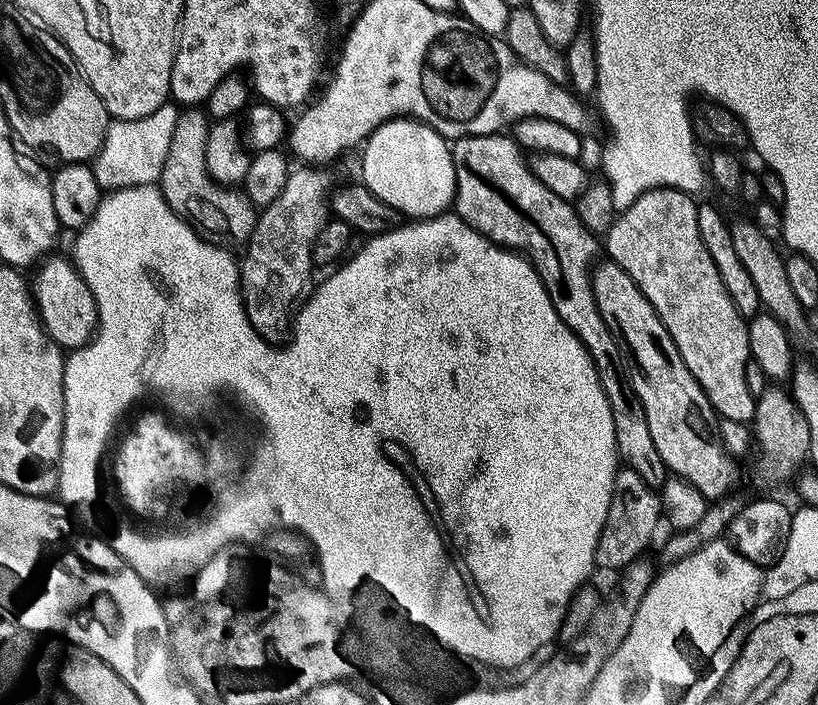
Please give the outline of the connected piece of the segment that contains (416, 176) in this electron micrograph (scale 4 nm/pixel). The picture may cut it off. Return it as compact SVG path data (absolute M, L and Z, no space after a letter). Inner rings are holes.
M397 118L372 131L364 152L362 182L404 218L427 218L447 213L456 198L454 162L449 141L428 124L411 118Z

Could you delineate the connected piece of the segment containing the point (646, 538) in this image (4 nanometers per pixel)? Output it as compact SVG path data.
M621 467L616 474L616 485L612 487L610 510L596 543L595 563L604 568L627 568L645 555L644 547L651 542L659 524L662 524L662 509L657 493L647 488L634 470Z

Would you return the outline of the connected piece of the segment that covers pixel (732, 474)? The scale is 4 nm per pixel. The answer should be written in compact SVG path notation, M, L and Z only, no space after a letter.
M603 263L591 269L594 302L598 302L598 314L602 314L602 322L606 322L610 334L614 334L614 342L618 342L634 394L638 394L642 410L646 410L650 438L654 438L662 462L671 475L690 482L690 486L695 486L709 502L725 499L740 480L740 468L714 431L711 402L698 386L694 374L690 374L686 362L682 362L674 338L670 338L666 326L662 326L654 306L650 306L642 290L638 290L634 278L630 278L622 266Z

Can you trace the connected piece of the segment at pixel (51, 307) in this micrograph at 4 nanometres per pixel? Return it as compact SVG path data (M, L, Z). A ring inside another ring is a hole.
M49 255L35 269L36 277L31 277L30 280L32 299L36 302L36 311L39 312L40 320L52 341L59 344L61 349L75 350L84 347L98 327L96 300L86 282L80 277L75 263L71 259L63 260L56 255Z

